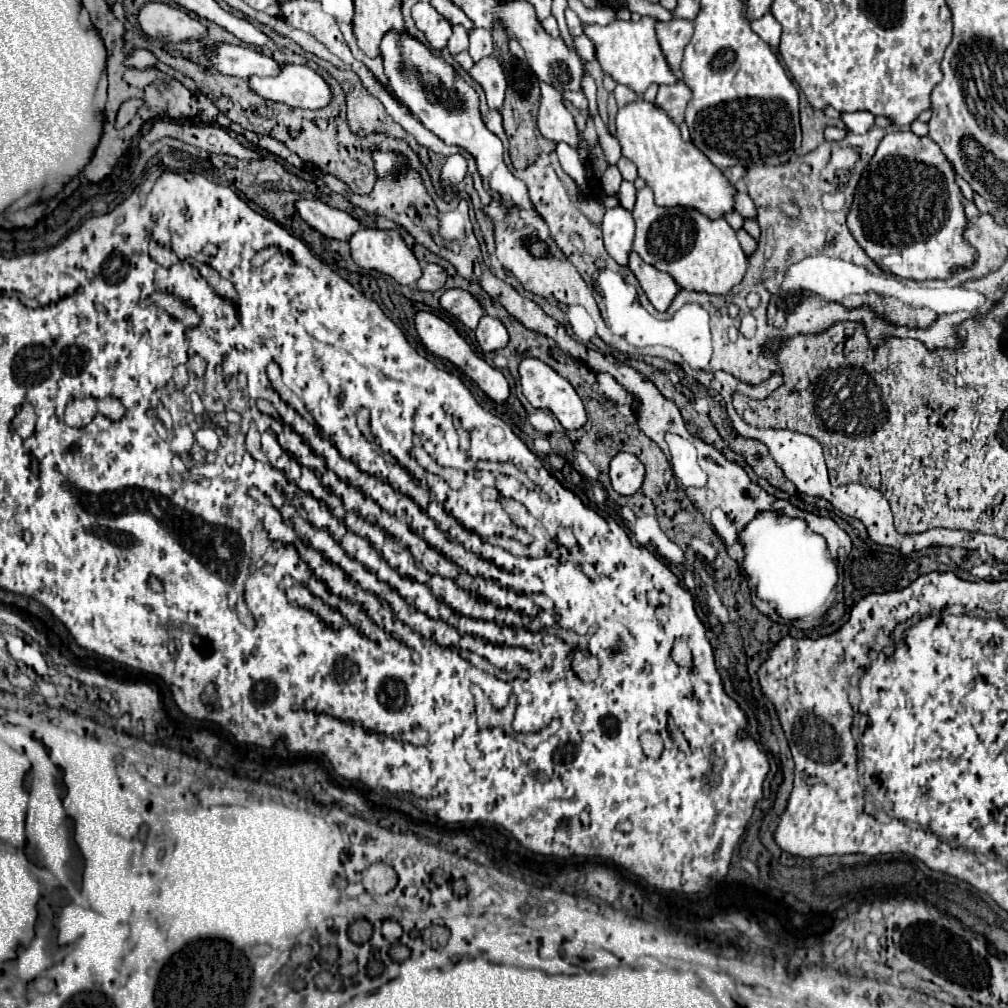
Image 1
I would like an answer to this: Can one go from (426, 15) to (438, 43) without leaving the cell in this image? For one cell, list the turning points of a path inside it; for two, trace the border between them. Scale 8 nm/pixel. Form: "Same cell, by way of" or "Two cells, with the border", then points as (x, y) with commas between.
Same cell, by way of (437, 33)

